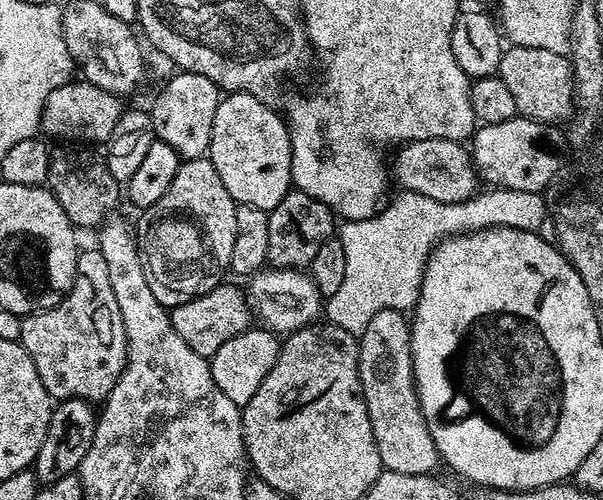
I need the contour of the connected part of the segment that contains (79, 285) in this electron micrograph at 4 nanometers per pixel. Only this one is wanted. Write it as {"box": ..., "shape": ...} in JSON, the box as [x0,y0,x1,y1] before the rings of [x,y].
{"box":[19,250,127,405],"shape":[[[82,250],[78,254],[73,288],[59,301],[59,305],[24,316],[21,320],[19,342],[21,348],[31,357],[39,373],[39,381],[43,381],[43,389],[47,389],[47,393],[52,395],[54,400],[85,399],[94,405],[104,404],[111,389],[115,389],[119,377],[125,372],[127,337],[123,329],[123,317],[119,313],[119,301],[115,301],[115,292],[111,289],[107,261],[103,261],[101,251]]]}

